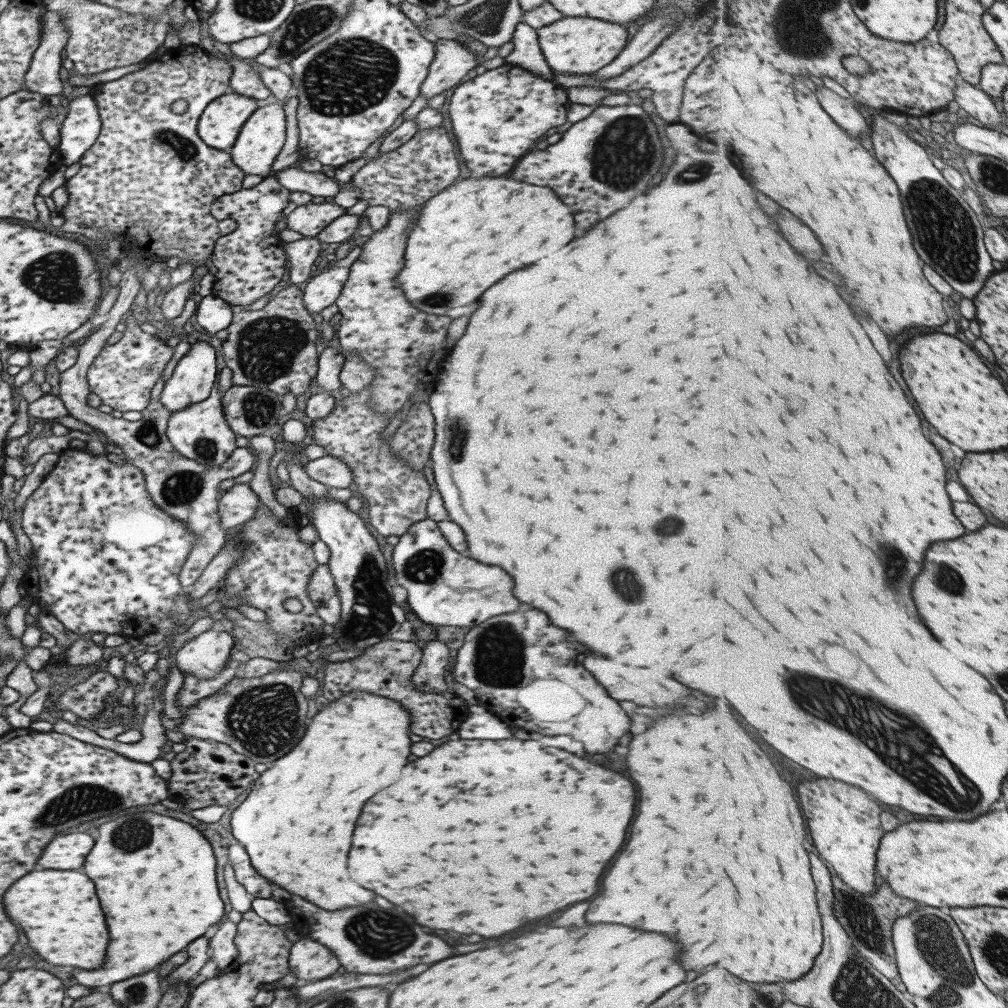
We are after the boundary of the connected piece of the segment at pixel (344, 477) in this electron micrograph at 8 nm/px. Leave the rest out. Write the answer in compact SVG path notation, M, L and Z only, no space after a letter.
M324 455L311 460L306 464L305 470L312 480L325 484L331 489L353 488L354 474L350 466L334 456Z

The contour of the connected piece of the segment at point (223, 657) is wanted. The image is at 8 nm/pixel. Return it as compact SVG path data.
M209 629L186 642L176 652L176 666L182 673L190 672L208 680L226 668L235 649L234 637L230 632Z

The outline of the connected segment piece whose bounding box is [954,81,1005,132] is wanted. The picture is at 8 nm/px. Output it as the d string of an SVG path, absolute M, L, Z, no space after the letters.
M962 82L957 87L957 95L954 102L961 106L961 110L970 112L972 116L980 118L986 124L992 124L992 128L998 128L996 124L1000 124L1002 132L1005 130L1004 122L1002 122L1002 114L996 106L996 102L992 100L992 96L984 91L981 87L975 86L970 82Z

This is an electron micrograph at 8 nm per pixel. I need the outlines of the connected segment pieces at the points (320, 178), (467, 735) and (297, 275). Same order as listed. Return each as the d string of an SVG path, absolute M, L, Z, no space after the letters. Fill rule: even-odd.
M287 167L275 175L278 182L291 192L306 192L315 196L328 198L340 191L339 182L326 176L322 171L306 172L299 168Z
M480 704L468 705L468 714L462 723L460 723L460 728L457 730L457 733L464 740L504 740L504 738L510 738L512 736L504 721Z
M302 237L299 240L285 243L286 258L290 262L290 282L301 286L312 278L312 265L320 256L322 244L317 237Z

